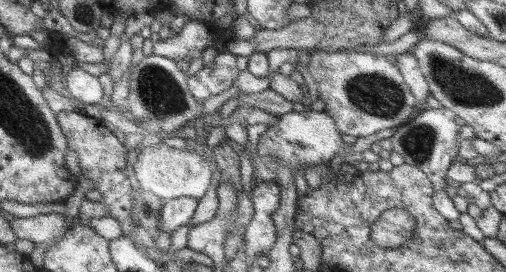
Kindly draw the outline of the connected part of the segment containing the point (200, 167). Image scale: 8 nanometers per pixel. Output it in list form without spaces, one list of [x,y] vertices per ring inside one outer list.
[[[151,144],[151,146],[139,146],[139,152],[133,162],[133,174],[139,184],[139,188],[147,194],[157,196],[163,202],[171,202],[175,198],[203,198],[207,186],[209,186],[209,166],[203,156],[197,156],[195,152],[169,148],[165,144]]]

